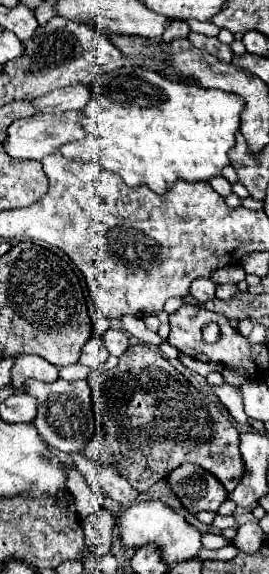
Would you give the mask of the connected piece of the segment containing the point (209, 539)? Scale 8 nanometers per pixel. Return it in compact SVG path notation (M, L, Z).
M204 533L202 543L206 549L220 549L224 545L230 545L230 539L226 539L222 535L214 535L214 533Z

